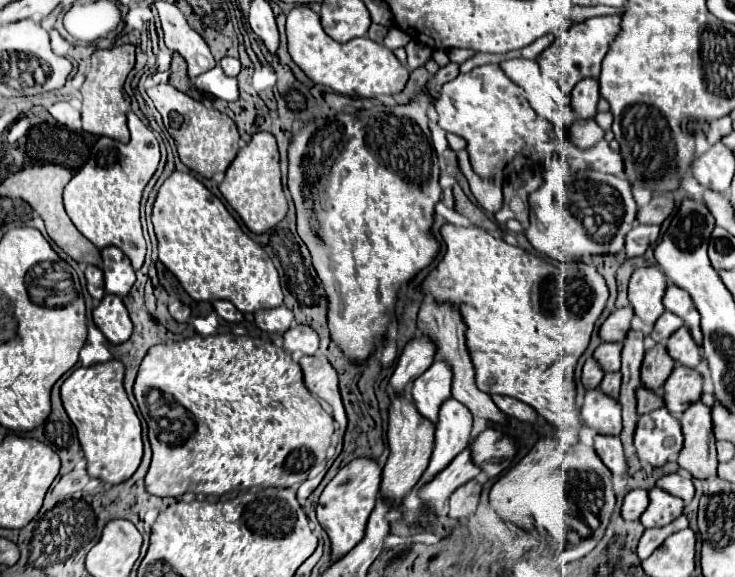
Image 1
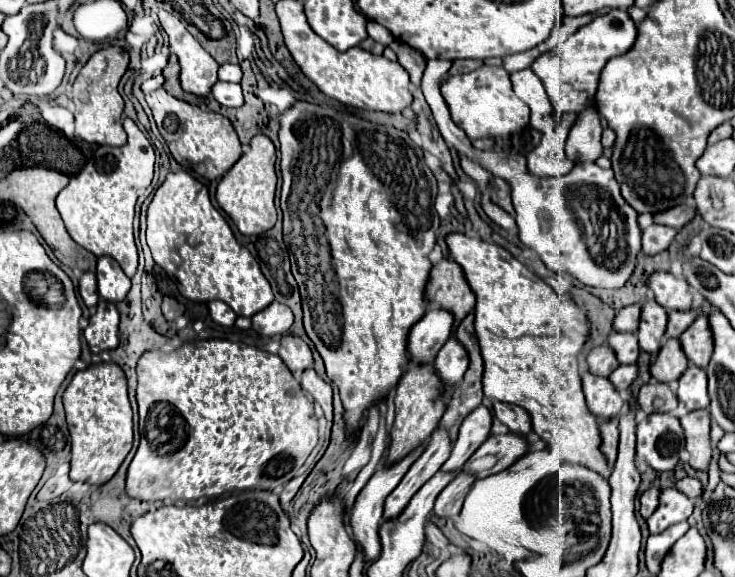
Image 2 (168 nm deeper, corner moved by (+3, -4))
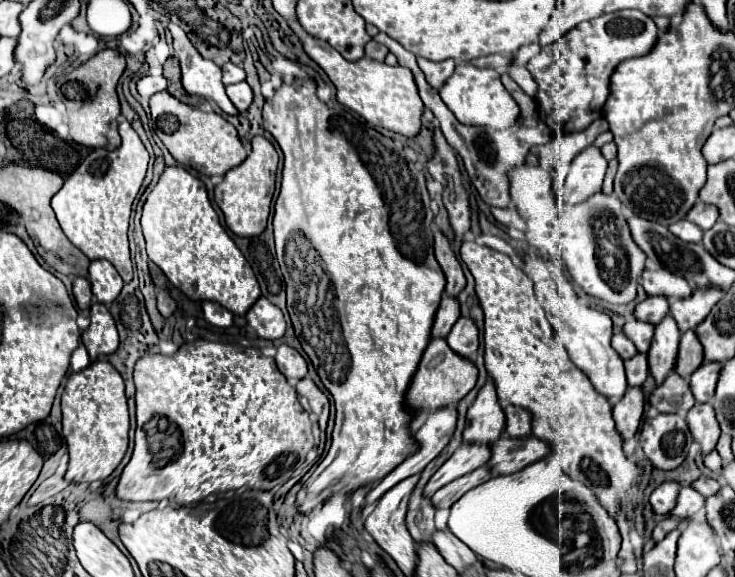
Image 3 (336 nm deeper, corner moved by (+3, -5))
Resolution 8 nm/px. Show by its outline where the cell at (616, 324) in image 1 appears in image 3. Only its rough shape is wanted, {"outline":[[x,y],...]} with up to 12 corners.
{"outline":[[647,297],[635,305],[633,317],[659,323],[669,311],[665,297]]}

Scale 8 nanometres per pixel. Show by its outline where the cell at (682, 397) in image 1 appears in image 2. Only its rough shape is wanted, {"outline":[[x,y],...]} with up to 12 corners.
{"outline":[[695,364],[679,378],[677,398],[689,412],[709,406],[707,374]]}

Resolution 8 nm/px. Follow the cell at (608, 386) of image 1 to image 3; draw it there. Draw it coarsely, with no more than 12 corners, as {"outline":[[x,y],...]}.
{"outline":[[647,355],[625,361],[627,385],[639,387],[647,379]]}

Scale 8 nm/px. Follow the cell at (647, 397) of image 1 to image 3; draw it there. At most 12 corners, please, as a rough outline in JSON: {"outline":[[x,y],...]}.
{"outline":[[671,373],[651,391],[649,405],[685,415],[695,405],[687,381]]}

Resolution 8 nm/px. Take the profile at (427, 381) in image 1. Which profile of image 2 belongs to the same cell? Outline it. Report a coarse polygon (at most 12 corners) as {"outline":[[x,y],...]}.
{"outline":[[449,338],[435,370],[449,392],[463,378],[469,354]]}

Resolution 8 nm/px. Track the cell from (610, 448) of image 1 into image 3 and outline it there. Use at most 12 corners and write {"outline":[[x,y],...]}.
{"outline":[[627,389],[613,405],[613,421],[623,441],[637,433],[645,399]]}

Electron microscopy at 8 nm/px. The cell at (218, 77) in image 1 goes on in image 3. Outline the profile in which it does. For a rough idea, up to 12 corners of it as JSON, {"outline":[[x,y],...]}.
{"outline":[[241,81],[227,87],[231,103],[245,111],[253,93],[251,87]]}

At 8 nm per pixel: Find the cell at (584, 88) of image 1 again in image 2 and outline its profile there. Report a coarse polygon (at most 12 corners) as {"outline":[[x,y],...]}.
{"outline":[[595,108],[577,116],[567,158],[595,162],[603,154]]}

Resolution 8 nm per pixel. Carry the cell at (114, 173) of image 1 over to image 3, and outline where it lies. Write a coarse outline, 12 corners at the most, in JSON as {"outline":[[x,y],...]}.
{"outline":[[129,121],[51,207],[91,261],[133,279],[127,229],[149,153]]}

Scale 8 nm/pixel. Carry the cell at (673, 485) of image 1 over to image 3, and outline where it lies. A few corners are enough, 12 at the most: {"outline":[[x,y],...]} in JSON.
{"outline":[[699,477],[691,483],[703,497],[719,491],[719,481]]}

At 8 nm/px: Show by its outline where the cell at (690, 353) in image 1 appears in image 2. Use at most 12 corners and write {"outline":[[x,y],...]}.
{"outline":[[701,314],[681,336],[691,364],[711,360],[711,326]]}

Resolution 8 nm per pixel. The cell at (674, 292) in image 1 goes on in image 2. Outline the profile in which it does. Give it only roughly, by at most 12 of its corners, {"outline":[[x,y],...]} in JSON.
{"outline":[[653,272],[647,286],[667,310],[689,310],[693,292],[671,272]]}

